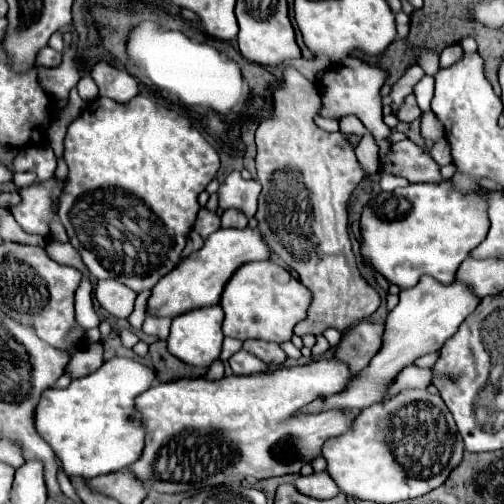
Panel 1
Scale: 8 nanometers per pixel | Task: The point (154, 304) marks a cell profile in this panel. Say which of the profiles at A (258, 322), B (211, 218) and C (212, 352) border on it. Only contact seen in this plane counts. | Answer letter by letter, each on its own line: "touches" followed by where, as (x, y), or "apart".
A: touches (236, 270)
B: touches (212, 233)
C: touches (195, 308)

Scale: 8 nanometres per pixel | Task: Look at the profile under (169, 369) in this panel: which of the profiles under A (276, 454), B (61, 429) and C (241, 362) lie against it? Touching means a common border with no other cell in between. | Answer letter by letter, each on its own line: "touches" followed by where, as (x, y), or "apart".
A: touches (172, 380)
B: touches (157, 374)
C: apart

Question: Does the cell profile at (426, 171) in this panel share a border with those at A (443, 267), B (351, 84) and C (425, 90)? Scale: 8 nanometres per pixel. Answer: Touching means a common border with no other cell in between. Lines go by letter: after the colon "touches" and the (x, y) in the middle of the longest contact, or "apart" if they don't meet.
A: touches (426, 181)
B: touches (386, 152)
C: apart

